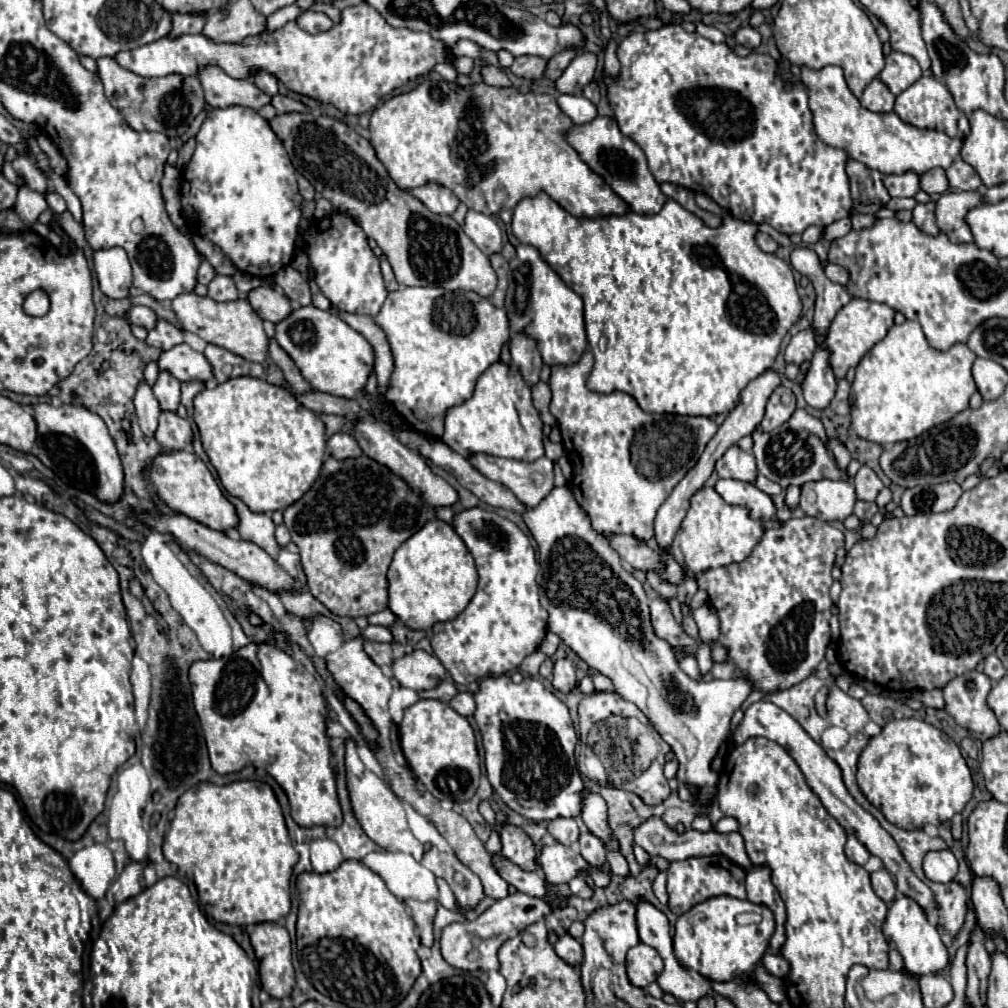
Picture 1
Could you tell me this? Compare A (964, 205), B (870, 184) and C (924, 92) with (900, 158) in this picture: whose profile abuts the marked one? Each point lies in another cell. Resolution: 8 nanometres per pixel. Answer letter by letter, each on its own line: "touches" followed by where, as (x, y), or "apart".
A: apart
B: touches (867, 165)
C: touches (923, 128)

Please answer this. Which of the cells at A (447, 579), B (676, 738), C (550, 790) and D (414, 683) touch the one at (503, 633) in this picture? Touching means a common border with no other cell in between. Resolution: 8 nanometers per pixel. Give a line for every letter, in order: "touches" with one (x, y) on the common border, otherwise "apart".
A: touches (476, 572)
B: touches (538, 585)
C: touches (493, 675)
D: touches (442, 664)

